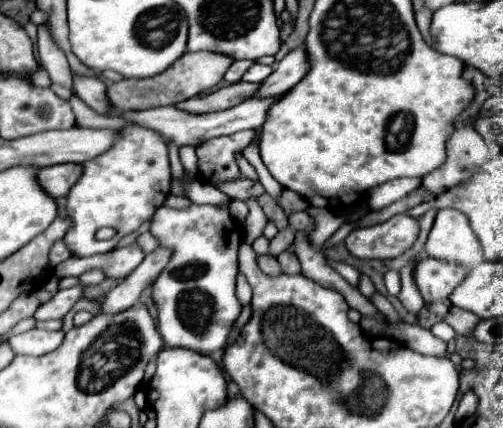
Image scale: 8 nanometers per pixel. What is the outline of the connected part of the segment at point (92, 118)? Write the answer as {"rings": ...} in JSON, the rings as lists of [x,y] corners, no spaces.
{"rings":[[[74,95],[70,99],[70,105],[72,105],[74,117],[76,117],[76,125],[80,125],[80,127],[90,127],[90,129],[121,129],[131,124],[121,117],[104,117],[104,115],[98,115],[80,97],[74,97]]]}

